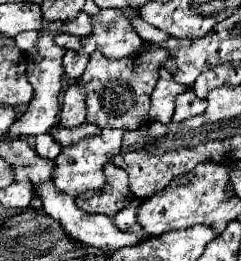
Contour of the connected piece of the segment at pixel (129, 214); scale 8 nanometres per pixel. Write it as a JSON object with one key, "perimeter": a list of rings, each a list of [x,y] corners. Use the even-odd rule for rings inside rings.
{"perimeter":[[[134,198],[126,208],[122,208],[122,212],[116,212],[116,214],[114,214],[114,223],[120,230],[124,230],[124,232],[132,232],[132,234],[142,230],[142,226],[136,222],[138,206],[140,206],[140,200]]]}

